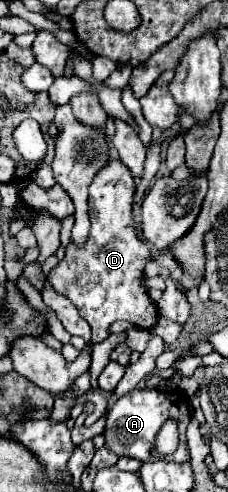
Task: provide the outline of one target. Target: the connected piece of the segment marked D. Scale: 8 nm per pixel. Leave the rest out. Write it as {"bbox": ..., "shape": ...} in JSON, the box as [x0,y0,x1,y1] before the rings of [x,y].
{"bbox":[47,161,157,343],"shape":[[[111,161],[97,177],[95,183],[89,187],[89,219],[91,219],[91,231],[83,247],[75,245],[73,241],[65,249],[65,257],[51,269],[47,275],[51,287],[67,297],[81,313],[81,317],[91,325],[93,339],[91,343],[101,343],[105,341],[111,331],[109,327],[119,321],[127,319],[135,323],[137,327],[153,327],[157,321],[157,305],[149,299],[147,287],[143,285],[143,269],[151,257],[147,245],[139,239],[137,229],[135,229],[135,219],[133,219],[133,193],[135,193],[135,179],[127,167],[123,167],[121,161]]]}

